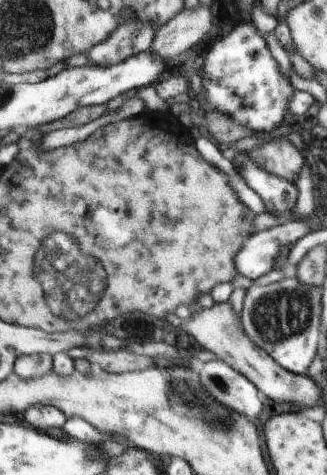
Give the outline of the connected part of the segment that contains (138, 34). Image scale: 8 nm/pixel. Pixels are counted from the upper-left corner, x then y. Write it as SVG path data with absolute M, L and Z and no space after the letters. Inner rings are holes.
M139 19L118 24L105 41L87 50L88 64L114 65L137 53L149 51L157 29L153 23Z

